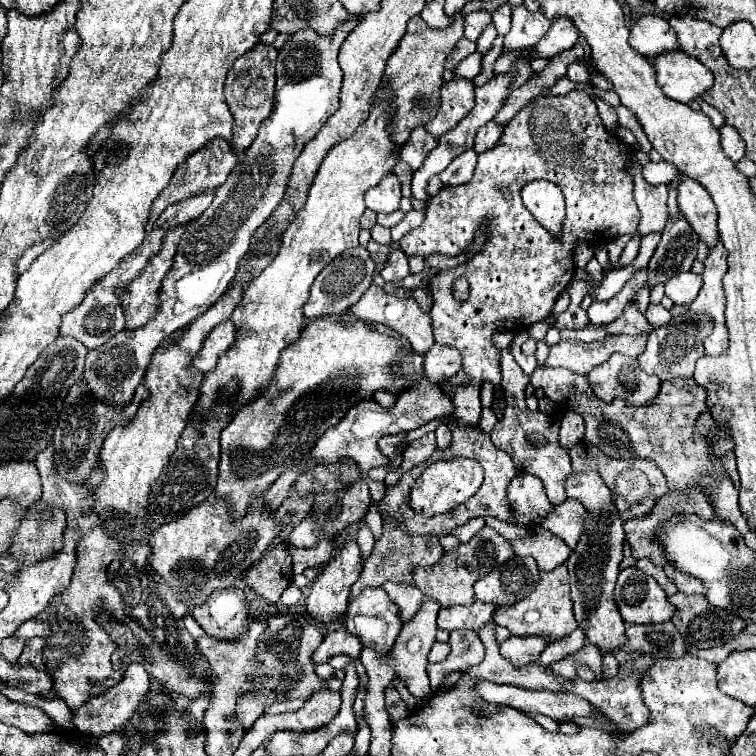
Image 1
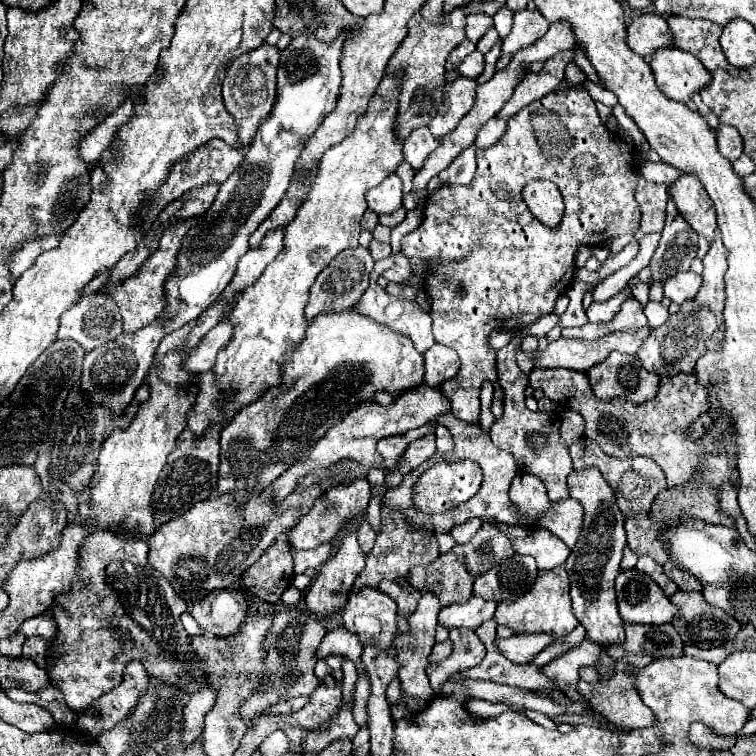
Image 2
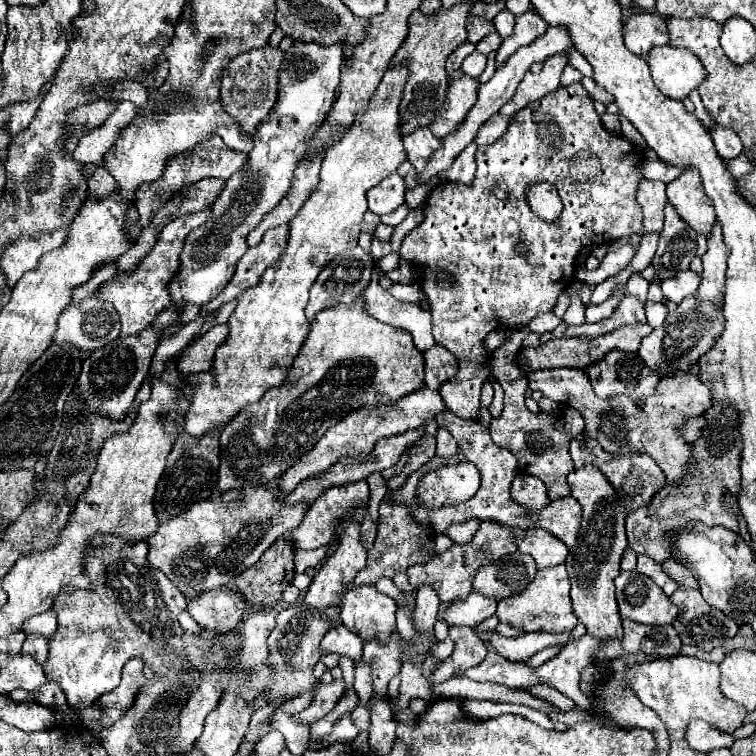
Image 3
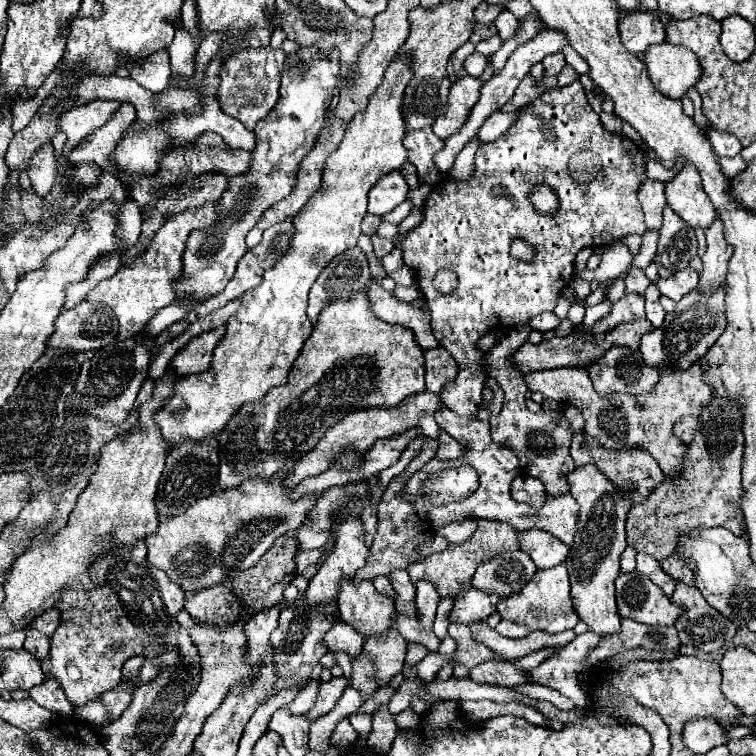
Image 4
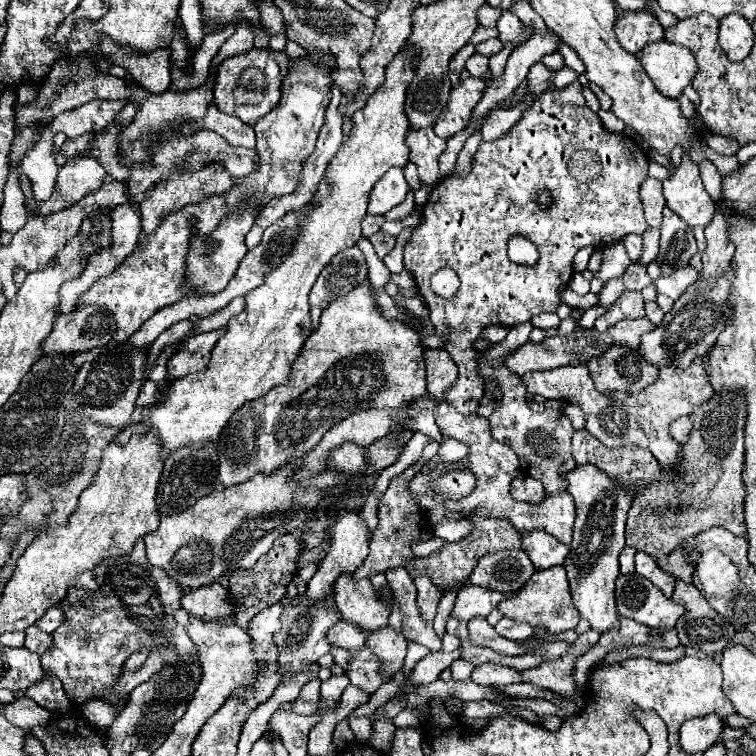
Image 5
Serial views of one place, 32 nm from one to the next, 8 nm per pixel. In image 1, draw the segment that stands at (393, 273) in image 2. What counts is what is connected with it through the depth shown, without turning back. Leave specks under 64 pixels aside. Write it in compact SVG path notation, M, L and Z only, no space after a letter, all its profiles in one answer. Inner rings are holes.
M392 250L390 252L390 266L386 266L382 270L382 278L386 282L402 282L408 274L410 274L408 256L404 256L404 252L400 252L400 250Z

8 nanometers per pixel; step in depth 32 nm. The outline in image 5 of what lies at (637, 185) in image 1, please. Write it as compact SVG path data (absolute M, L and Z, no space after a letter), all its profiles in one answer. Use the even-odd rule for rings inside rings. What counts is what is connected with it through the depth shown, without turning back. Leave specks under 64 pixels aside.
M646 178L640 186L640 198L646 214L648 226L660 226L662 224L662 208L666 206L664 194L662 194L662 182L656 178Z

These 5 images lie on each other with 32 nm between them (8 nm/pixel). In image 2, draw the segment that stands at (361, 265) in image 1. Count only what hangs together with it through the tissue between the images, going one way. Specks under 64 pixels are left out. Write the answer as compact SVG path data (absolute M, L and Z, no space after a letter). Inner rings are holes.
M362 246L358 248L350 248L342 254L338 254L316 278L316 282L310 288L310 302L306 306L306 318L314 320L316 314L324 312L324 308L330 310L340 310L342 306L354 306L360 296L364 294L364 290L368 288L368 280L370 280L370 272L374 268L374 260L370 256L370 252Z

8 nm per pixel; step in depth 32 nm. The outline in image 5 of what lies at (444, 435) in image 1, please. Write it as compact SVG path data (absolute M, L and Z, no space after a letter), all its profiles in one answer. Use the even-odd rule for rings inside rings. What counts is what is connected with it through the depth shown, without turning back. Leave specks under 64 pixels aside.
M444 436L444 440L442 440L442 444L440 444L438 454L436 454L430 462L426 462L426 464L422 466L422 472L424 472L424 474L428 474L428 472L430 472L430 470L434 470L434 466L436 466L436 464L440 464L440 462L454 464L454 462L464 460L466 456L468 456L468 446L466 446L466 444L462 444L462 442L454 440L454 438Z

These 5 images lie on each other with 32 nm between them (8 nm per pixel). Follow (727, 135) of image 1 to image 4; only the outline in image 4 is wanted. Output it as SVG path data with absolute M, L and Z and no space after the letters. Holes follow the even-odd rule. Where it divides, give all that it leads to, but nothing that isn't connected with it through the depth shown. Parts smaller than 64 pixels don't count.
M712 128L706 130L708 134L708 140L712 144L712 150L718 154L718 156L736 156L740 152L740 140L736 140L736 136L732 134L726 134L726 132L714 132Z

